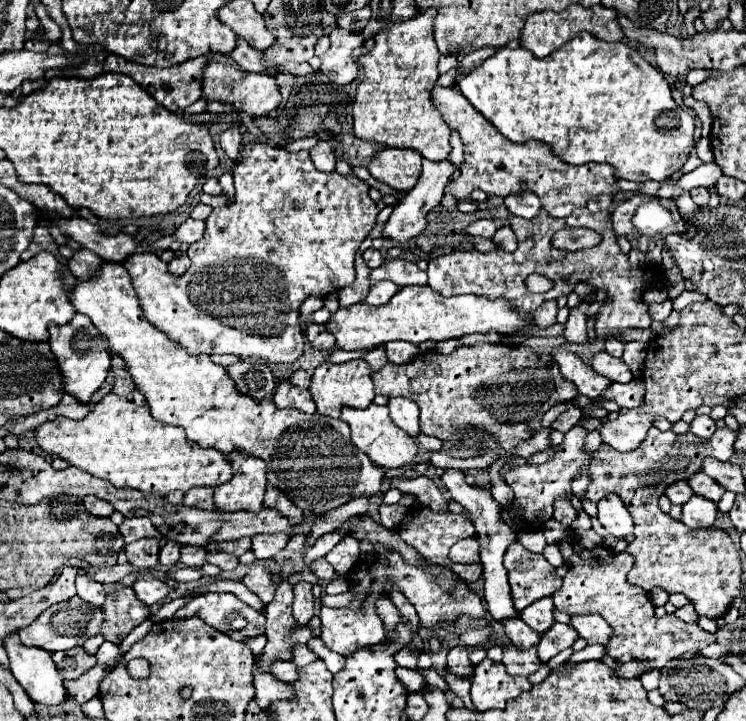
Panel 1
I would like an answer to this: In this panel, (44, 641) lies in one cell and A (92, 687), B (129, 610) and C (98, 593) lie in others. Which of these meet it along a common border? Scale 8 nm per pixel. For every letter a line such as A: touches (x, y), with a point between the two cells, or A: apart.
A: apart
B: touches (103, 619)
C: touches (87, 602)

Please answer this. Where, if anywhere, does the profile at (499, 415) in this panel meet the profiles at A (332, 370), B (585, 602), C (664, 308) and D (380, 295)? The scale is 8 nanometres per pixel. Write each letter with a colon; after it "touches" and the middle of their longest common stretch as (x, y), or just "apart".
A: touches (372, 382)
B: apart
C: apart
D: apart

